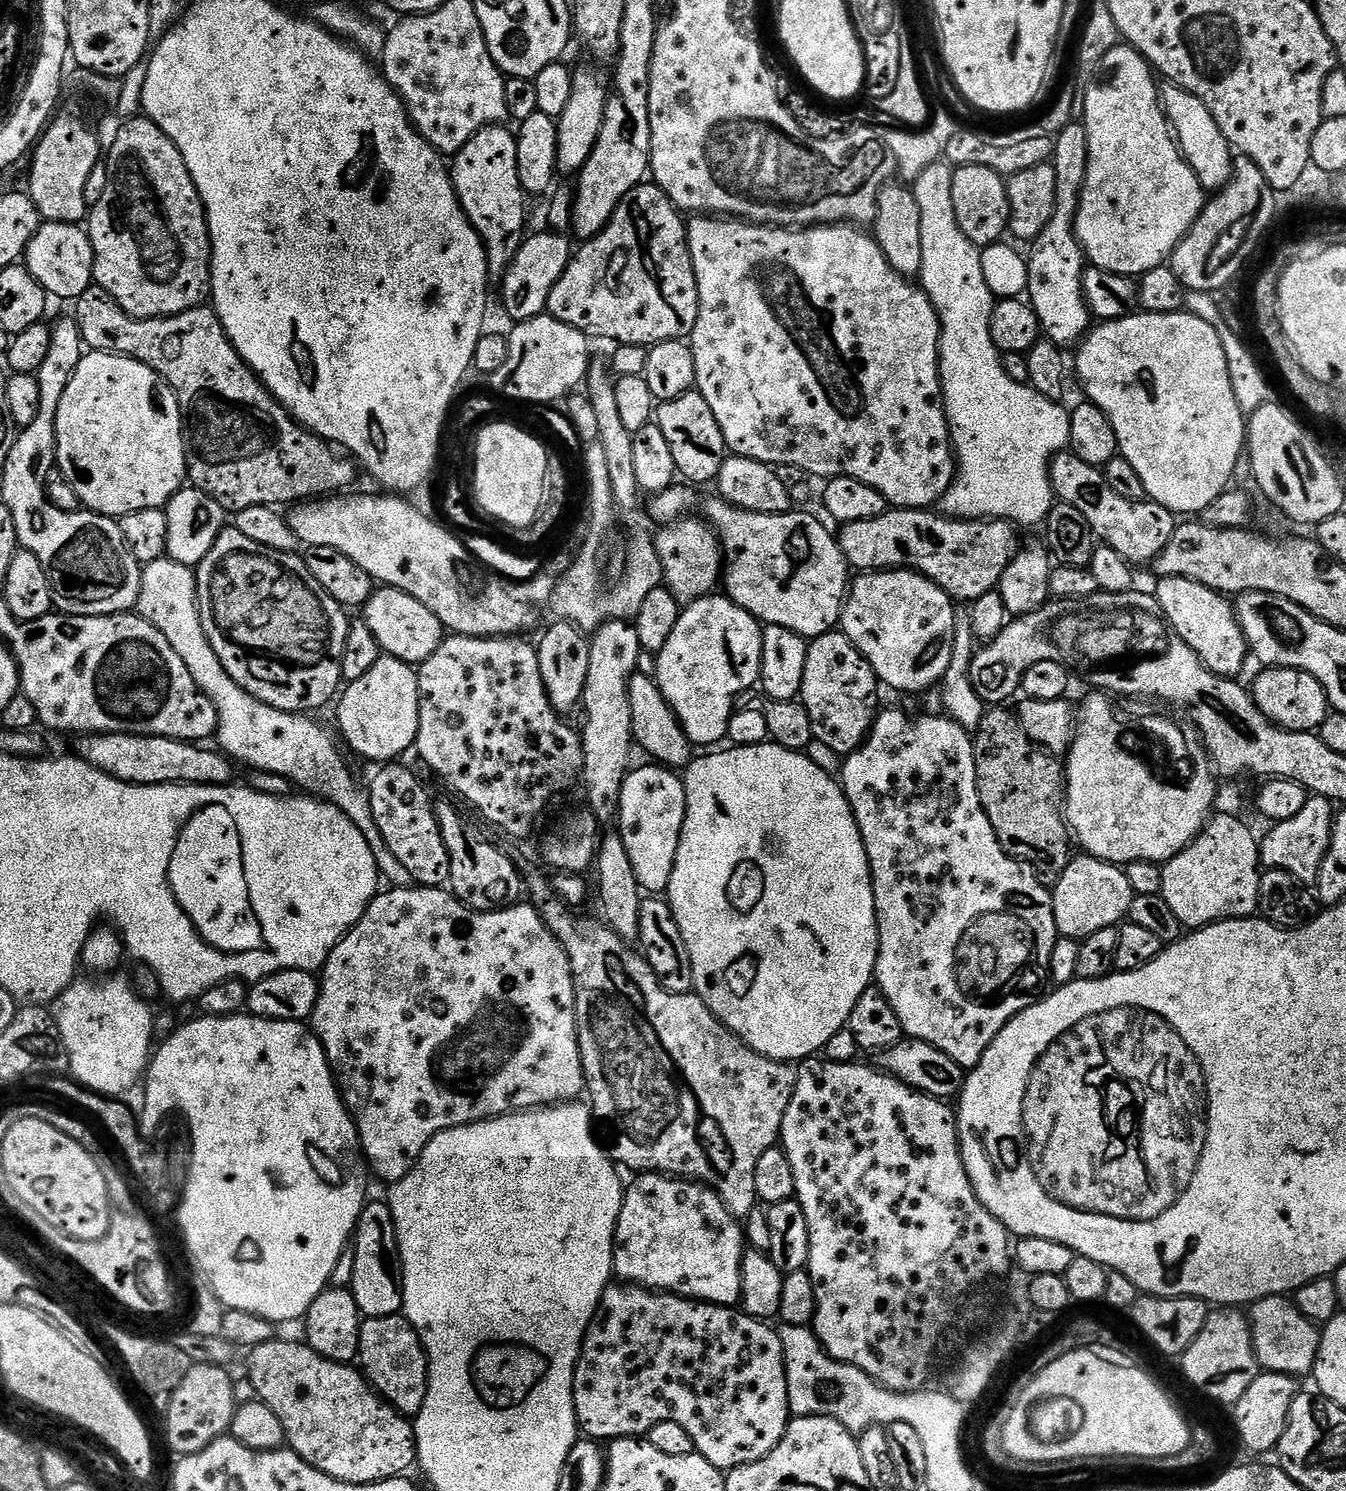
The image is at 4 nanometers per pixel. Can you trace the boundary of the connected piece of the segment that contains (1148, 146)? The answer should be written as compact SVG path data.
M1120 42L1102 58L1099 71L1086 85L1086 110L1082 123L1088 135L1088 169L1084 189L1080 195L1080 209L1076 212L1076 237L1080 240L1080 246L1091 267L1101 268L1119 276L1139 278L1144 273L1157 268L1159 264L1168 264L1173 250L1180 245L1184 235L1194 226L1206 203L1206 189L1198 182L1194 170L1185 162L1184 155L1180 152L1179 143L1164 114L1164 106L1160 103L1160 88L1155 79L1157 80L1157 77L1154 75L1152 65L1135 48Z

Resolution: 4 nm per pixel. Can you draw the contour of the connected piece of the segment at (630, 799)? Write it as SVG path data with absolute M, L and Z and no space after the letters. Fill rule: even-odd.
M652 762L645 768L635 768L622 782L618 831L641 889L648 894L664 894L668 891L686 818L684 781L673 769Z

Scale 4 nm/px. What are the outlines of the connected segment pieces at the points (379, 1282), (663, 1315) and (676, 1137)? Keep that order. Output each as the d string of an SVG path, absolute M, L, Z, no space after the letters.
M365 1203L354 1233L354 1278L350 1291L358 1302L361 1317L373 1320L395 1316L404 1307L404 1269L400 1266L400 1247L396 1223L387 1203Z
M627 1282L613 1283L606 1289L600 1300L596 1317L592 1319L588 1332L584 1335L584 1345L580 1347L580 1357L576 1363L574 1406L576 1407L576 1423L579 1431L593 1441L611 1442L627 1436L647 1437L648 1431L654 1426L658 1426L658 1422L678 1422L678 1426L682 1426L682 1430L686 1430L686 1434L690 1434L696 1451L708 1459L715 1468L731 1470L766 1458L766 1454L770 1454L770 1450L774 1450L774 1446L778 1446L778 1442L782 1442L790 1419L786 1370L784 1369L784 1347L780 1341L779 1331L775 1327L773 1329L768 1327L772 1326L728 1306L705 1304L698 1300L689 1300L687 1296L665 1294L633 1286Z
M540 872L527 873L526 876L526 892L528 892L532 897L530 897L531 903L535 907L540 909L540 916L546 922L548 929L554 934L554 938L558 938L558 942L566 950L568 955L568 961L570 962L570 970L572 971L572 977L574 978L574 990L576 991L576 1029L578 1030L578 1042L580 1043L580 1053L582 1054L582 1066L584 1067L584 1082L586 1085L586 1096L590 1101L590 1111L595 1124L598 1129L599 1135L602 1137L603 1147L606 1149L609 1157L617 1165L623 1166L625 1164L628 1168L633 1168L633 1173L636 1174L667 1174L673 1178L687 1178L693 1182L699 1182L701 1184L707 1184L708 1187L716 1191L718 1195L722 1198L722 1202L730 1210L730 1214L737 1218L747 1218L751 1212L758 1207L758 1201L756 1198L756 1191L754 1190L754 1166L758 1166L758 1158L762 1158L762 1154L766 1154L766 1150L777 1147L778 1141L781 1139L782 1133L780 1127L782 1122L786 1118L786 1110L790 1106L790 1098L794 1094L796 1089L796 1078L798 1075L797 1069L793 1067L791 1063L785 1062L783 1060L771 1060L768 1056L763 1056L758 1054L753 1050L749 1044L744 1043L739 1036L735 1036L729 1028L722 1023L719 1018L714 1015L713 1012L708 1009L706 1002L702 1002L702 998L697 996L695 991L690 992L668 992L665 988L658 982L658 978L654 974L654 970L648 964L647 960L644 959L643 955L635 947L630 946L629 941L622 939L618 934L614 934L612 929L608 927L607 924L603 922L597 922L595 924L592 920L580 920L576 921L577 913L573 909L569 908L568 905L564 904L552 890L552 886L549 877L543 876Z

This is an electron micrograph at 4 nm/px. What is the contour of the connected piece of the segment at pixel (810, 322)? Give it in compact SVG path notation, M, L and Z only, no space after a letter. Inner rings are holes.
M700 214L687 221L688 229L688 249L692 255L692 265L694 266L694 278L698 282L698 322L694 326L690 337L692 353L694 354L694 370L696 371L695 391L706 398L706 406L714 410L714 418L718 418L718 426L722 430L724 447L731 455L742 458L754 458L763 464L771 464L784 468L801 468L804 472L809 472L812 476L824 476L831 478L834 476L849 476L858 482L866 482L866 486L874 486L882 498L886 498L892 508L919 508L921 510L931 509L939 505L944 499L944 495L952 488L952 482L956 479L956 454L952 451L952 435L948 429L948 419L944 409L944 395L940 385L940 319L934 310L932 300L925 294L923 287L919 283L913 282L907 276L900 276L890 266L886 260L886 254L880 249L875 235L868 236L863 227L853 226L847 222L838 224L817 224L811 228L774 228L767 224L754 224L747 220L735 218L721 218L715 214Z

